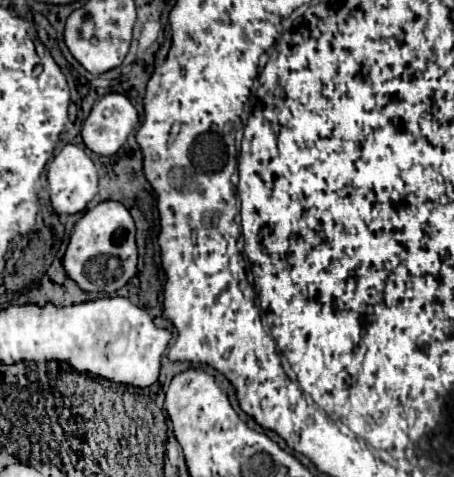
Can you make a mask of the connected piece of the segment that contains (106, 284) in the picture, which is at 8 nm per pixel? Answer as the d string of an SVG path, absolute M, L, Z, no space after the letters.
M114 200L100 202L76 222L64 256L64 268L82 290L118 290L136 274L136 266L136 226L124 204Z

